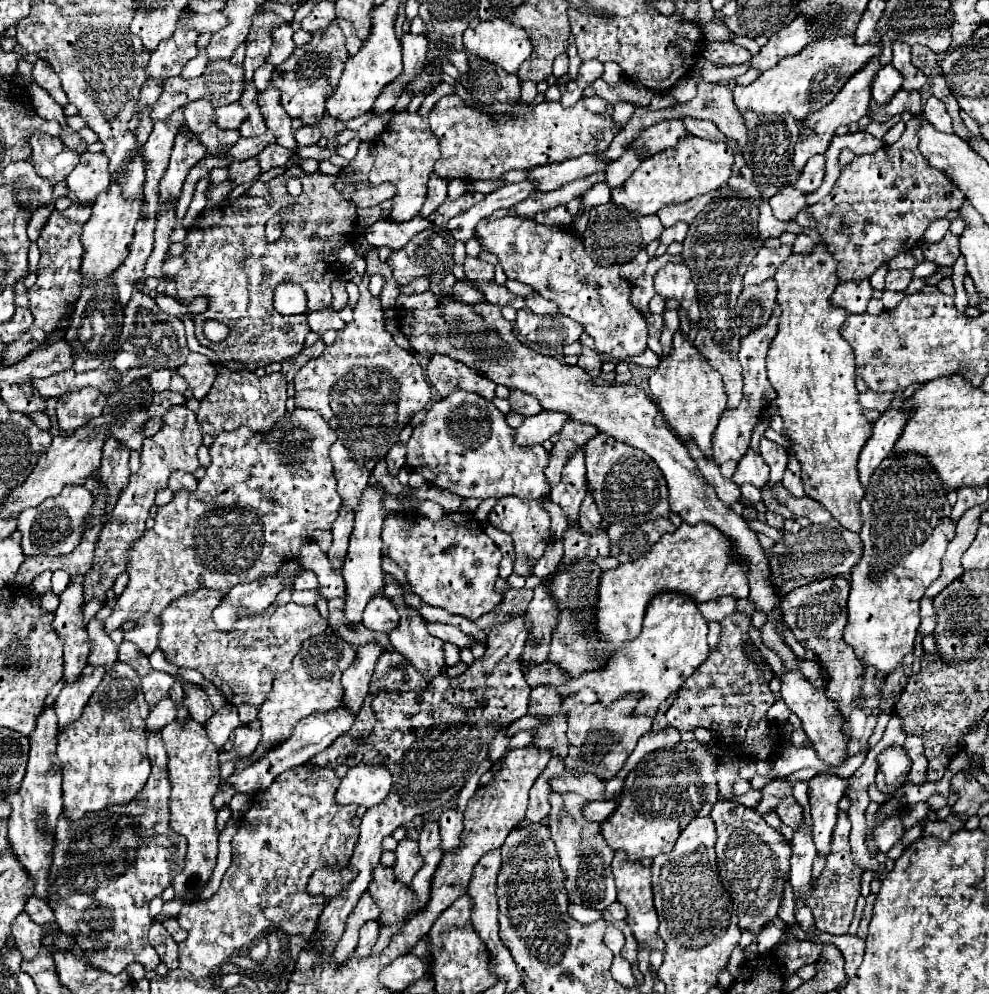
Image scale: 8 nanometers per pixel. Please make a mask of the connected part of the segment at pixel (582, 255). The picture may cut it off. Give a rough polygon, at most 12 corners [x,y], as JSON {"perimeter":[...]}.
{"perimeter":[[482,220],[510,280],[584,326],[596,352],[646,350],[620,266],[598,266],[572,230]]}

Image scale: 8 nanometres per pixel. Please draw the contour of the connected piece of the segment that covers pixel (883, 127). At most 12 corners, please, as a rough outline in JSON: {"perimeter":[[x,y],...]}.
{"perimeter":[[894,116],[886,124],[870,122],[868,134],[882,138],[900,120]]}

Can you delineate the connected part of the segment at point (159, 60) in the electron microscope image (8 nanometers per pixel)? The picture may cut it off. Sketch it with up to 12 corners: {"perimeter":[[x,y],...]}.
{"perimeter":[[178,22],[148,64],[148,78],[180,76],[198,32]]}

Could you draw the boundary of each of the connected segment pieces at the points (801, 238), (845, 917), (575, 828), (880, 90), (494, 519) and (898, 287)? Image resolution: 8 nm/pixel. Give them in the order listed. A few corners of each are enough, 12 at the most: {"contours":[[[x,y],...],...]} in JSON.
{"contours":[[[798,234],[794,242],[794,252],[808,254],[814,250],[816,242]],[[840,812],[826,868],[805,901],[816,928],[848,934],[864,870]],[[550,792],[550,832],[572,904],[616,902],[614,850],[590,800]],[[884,66],[872,80],[872,100],[884,104],[902,86],[902,74]],[[500,498],[490,524],[514,538],[514,572],[530,576],[552,542],[542,502]],[[890,270],[886,290],[902,292],[912,280],[910,270]]]}

